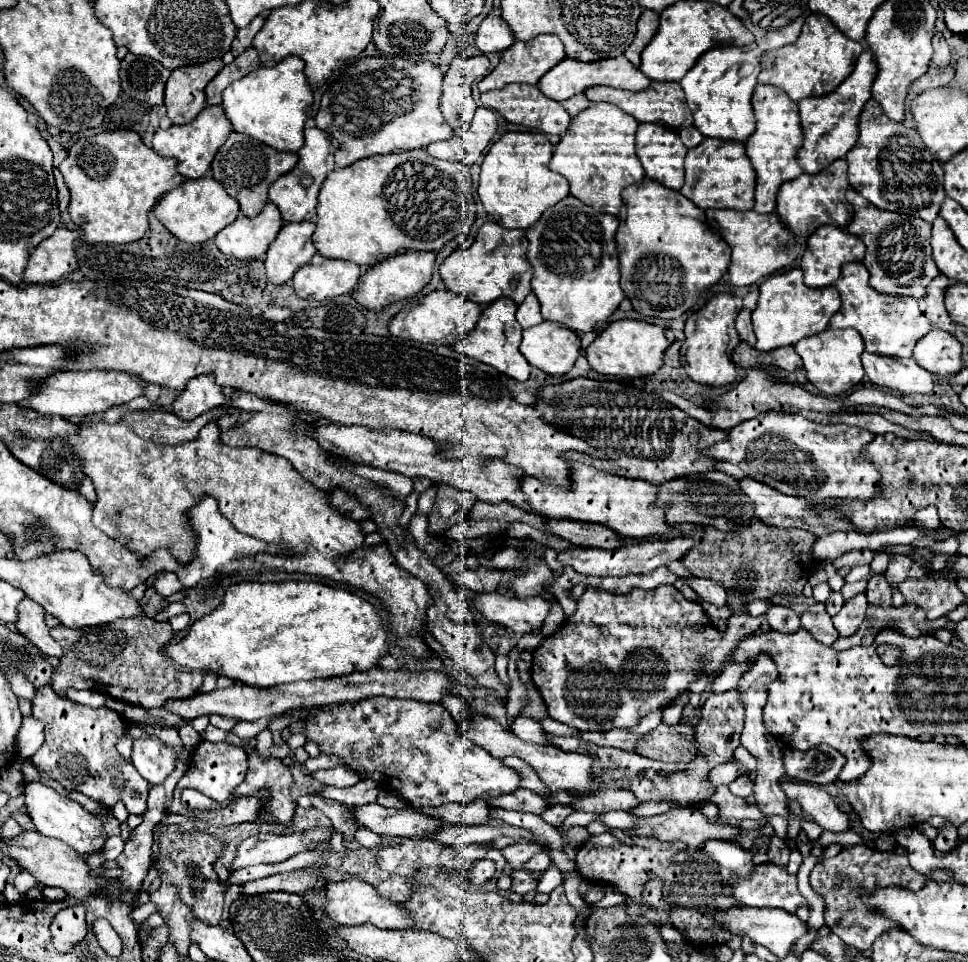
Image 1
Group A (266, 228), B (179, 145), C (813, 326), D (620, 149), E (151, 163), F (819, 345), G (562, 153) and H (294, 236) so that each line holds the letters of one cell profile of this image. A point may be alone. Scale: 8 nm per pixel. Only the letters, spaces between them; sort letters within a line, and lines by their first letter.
A
B
C
D G
E
F
H

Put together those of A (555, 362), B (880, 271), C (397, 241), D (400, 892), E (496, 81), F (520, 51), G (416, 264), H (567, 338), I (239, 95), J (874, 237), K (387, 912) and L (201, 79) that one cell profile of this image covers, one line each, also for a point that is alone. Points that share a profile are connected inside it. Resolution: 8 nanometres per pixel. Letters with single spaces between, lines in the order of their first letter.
A H
B J
C
D
E F
G
I
K
L

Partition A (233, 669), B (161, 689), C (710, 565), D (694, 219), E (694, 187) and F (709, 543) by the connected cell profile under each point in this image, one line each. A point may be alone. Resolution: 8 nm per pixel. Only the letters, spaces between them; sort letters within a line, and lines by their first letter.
A
B
C F
D
E

